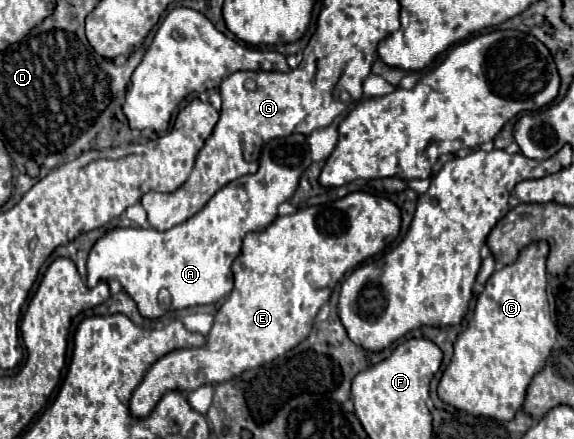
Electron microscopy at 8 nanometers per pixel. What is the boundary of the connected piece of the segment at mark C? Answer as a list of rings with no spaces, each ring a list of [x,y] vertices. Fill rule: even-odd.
[[[534,242],[520,252],[514,264],[508,264],[490,276],[482,294],[476,300],[474,318],[468,324],[468,328],[462,334],[458,334],[452,362],[444,370],[442,380],[438,384],[438,396],[442,402],[452,404],[454,408],[464,410],[472,416],[486,416],[502,422],[512,420],[516,412],[522,408],[526,390],[534,374],[540,372],[540,368],[544,368],[558,334],[546,294],[546,259],[549,251],[550,247],[546,242]]]

